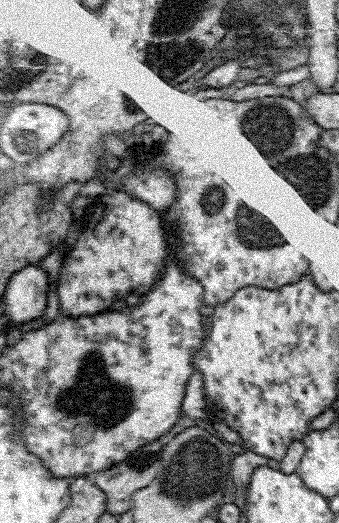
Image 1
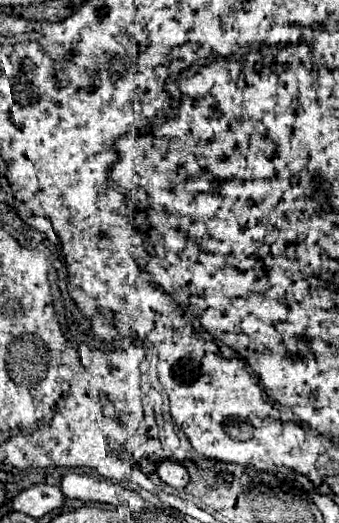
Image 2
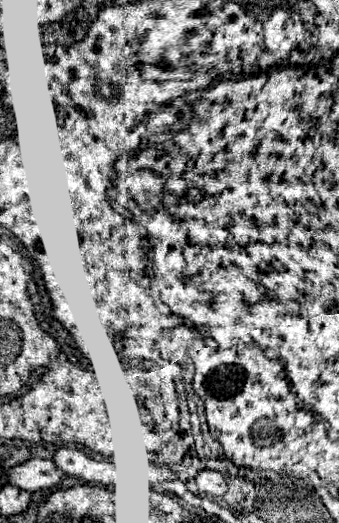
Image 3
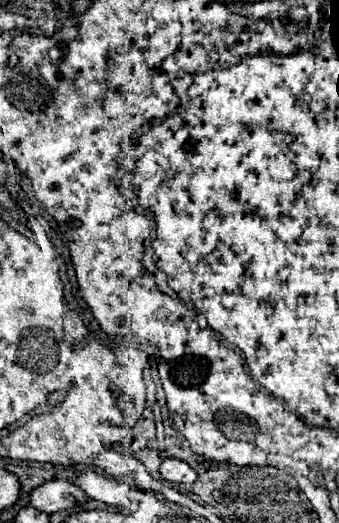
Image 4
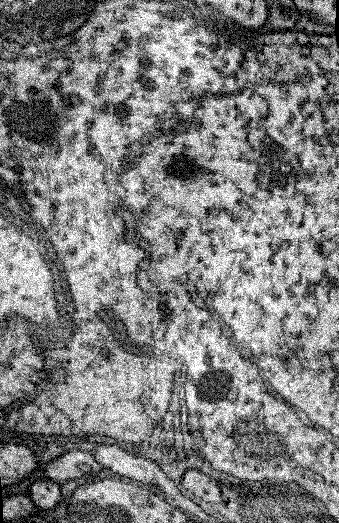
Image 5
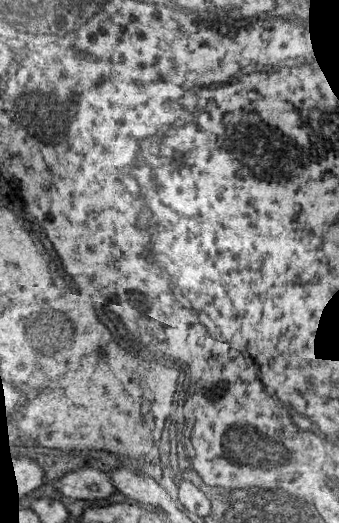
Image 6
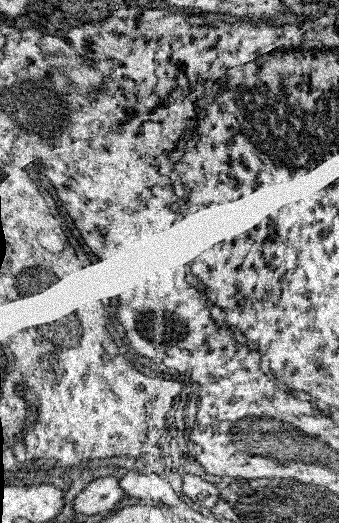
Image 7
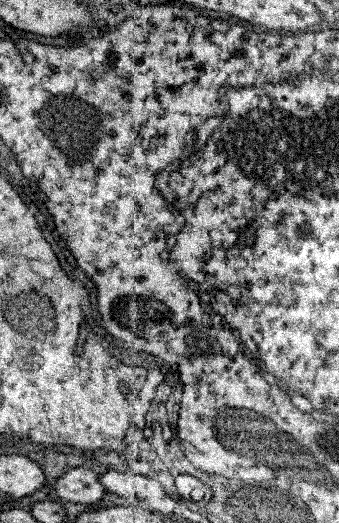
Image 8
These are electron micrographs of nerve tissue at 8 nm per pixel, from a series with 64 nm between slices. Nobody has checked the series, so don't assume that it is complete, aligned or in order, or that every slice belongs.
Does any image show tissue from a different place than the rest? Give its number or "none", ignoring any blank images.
1

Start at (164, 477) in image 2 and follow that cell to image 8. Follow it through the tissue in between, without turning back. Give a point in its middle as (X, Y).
(190, 489)

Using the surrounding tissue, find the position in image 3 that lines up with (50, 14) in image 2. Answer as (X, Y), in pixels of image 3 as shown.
(58, 39)

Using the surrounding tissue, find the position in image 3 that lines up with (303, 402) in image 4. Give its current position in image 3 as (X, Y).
(335, 406)

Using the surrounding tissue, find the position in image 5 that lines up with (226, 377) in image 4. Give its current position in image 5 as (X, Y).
(245, 393)

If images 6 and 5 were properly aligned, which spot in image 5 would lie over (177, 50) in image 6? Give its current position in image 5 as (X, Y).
(188, 56)

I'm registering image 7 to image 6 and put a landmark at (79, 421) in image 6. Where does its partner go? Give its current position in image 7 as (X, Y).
(86, 432)

